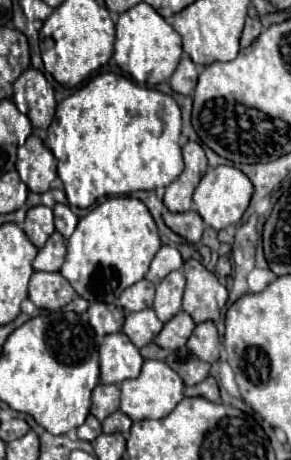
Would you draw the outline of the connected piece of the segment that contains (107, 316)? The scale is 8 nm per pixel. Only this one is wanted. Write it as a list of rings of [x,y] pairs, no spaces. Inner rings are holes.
[[[93,303],[87,313],[89,313],[89,323],[97,335],[121,331],[121,323],[115,319],[113,311],[105,303]]]

